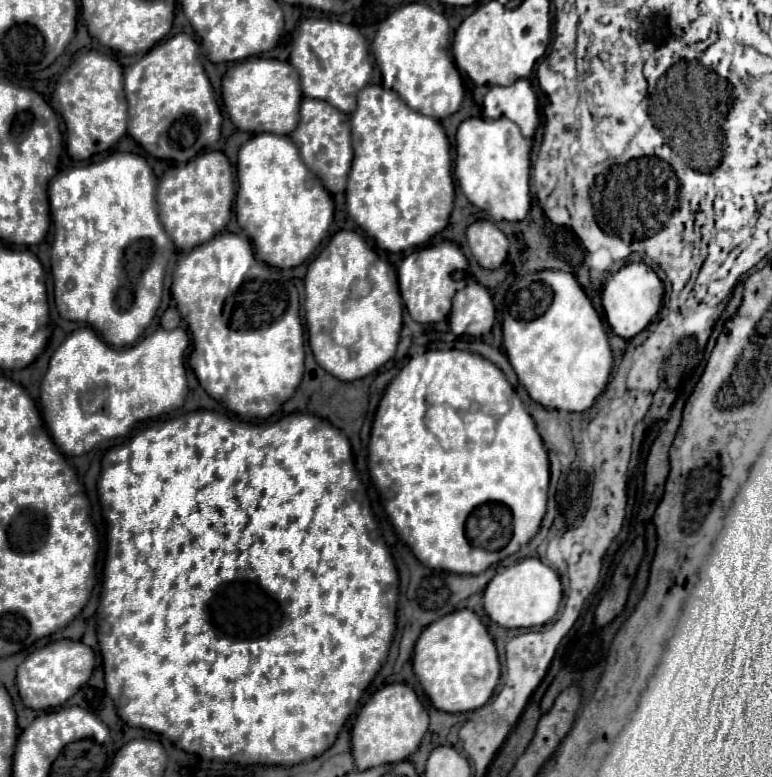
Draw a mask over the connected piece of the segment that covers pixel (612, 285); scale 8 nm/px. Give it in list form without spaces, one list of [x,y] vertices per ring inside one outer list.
[[[632,262],[632,264],[622,266],[604,284],[604,290],[602,290],[602,306],[604,306],[606,320],[608,320],[610,328],[624,340],[634,338],[658,314],[660,304],[662,304],[662,296],[664,296],[664,286],[650,266],[646,266],[644,262]]]

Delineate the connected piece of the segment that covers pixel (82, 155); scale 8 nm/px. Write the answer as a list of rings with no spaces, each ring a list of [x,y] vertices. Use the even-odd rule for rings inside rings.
[[[97,51],[81,54],[58,80],[50,105],[66,124],[66,148],[72,160],[88,160],[92,154],[112,148],[128,126],[122,66]]]

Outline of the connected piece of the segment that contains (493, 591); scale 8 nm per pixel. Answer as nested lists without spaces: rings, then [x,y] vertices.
[[[526,558],[498,572],[484,590],[484,610],[492,622],[504,628],[536,628],[550,622],[562,600],[558,574],[538,558]]]

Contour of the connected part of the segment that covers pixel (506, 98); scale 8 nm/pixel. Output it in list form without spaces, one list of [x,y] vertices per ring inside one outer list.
[[[520,78],[512,86],[492,86],[484,96],[482,114],[484,118],[506,116],[526,138],[532,138],[538,126],[538,102],[530,82]]]

